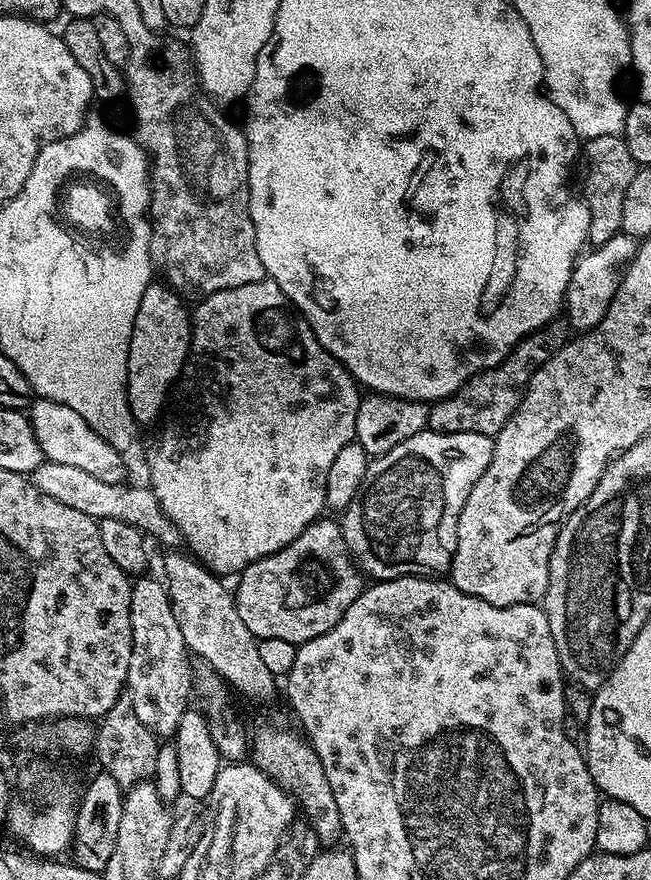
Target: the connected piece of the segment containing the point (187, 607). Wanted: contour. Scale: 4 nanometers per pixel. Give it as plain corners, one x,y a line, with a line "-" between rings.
176,550
167,551
164,558
164,578
168,589
168,597
171,598
171,608
174,616
178,618
179,630
182,631
183,640
189,651
196,657
200,656
217,675
225,680
225,683
233,691
240,691
254,700
270,700
276,692
277,677
270,673
259,655
259,639
253,634
246,622
239,617
235,595
219,581
215,573
205,568
201,562
189,555
176,553

